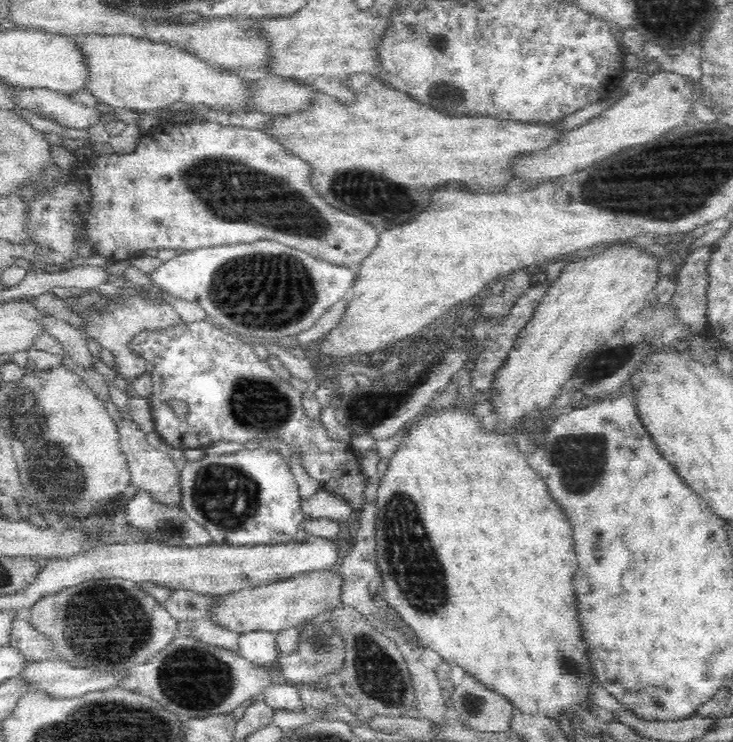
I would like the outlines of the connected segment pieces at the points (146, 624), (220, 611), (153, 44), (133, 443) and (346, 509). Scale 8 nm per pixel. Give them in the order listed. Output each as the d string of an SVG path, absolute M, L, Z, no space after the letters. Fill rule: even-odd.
M93 578L74 586L62 587L60 592L48 593L30 605L27 622L47 638L54 657L74 668L87 668L98 672L123 672L142 664L158 654L178 634L177 620L156 598L140 584L124 578Z
M334 568L298 573L283 581L246 586L234 592L214 595L207 608L207 619L224 630L238 634L260 630L277 633L302 625L322 611L335 607L342 602L341 595L341 578Z
M86 33L72 35L71 38L85 64L82 91L90 92L100 105L148 114L161 112L175 102L184 102L202 104L224 113L248 112L243 104L246 79L224 70L216 72L210 62L184 51L180 46L122 33Z
M123 417L117 422L118 435L120 435L121 452L126 456L128 470L130 471L129 484L144 490L150 498L158 504L166 506L181 506L182 495L180 492L181 466L176 465L170 456L152 448L146 439L146 434L138 427L135 421Z
M324 489L311 497L302 498L302 509L306 516L338 519L340 524L346 524L354 514L344 497Z

